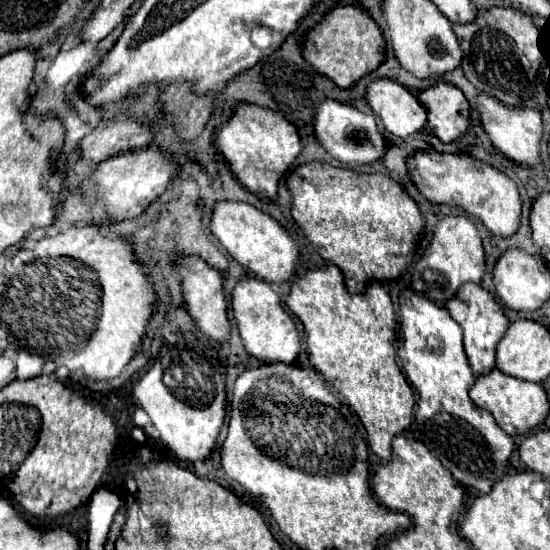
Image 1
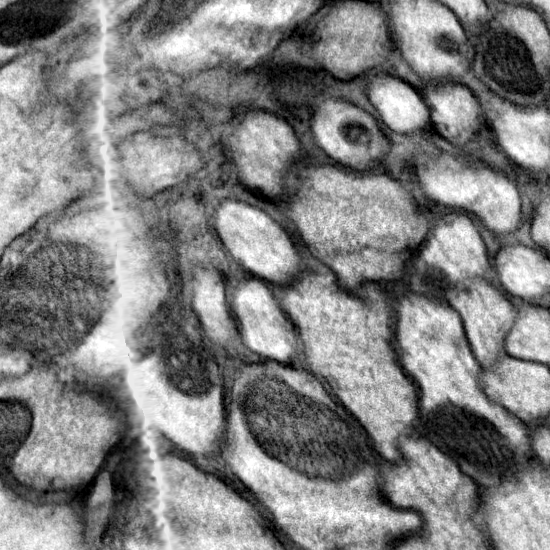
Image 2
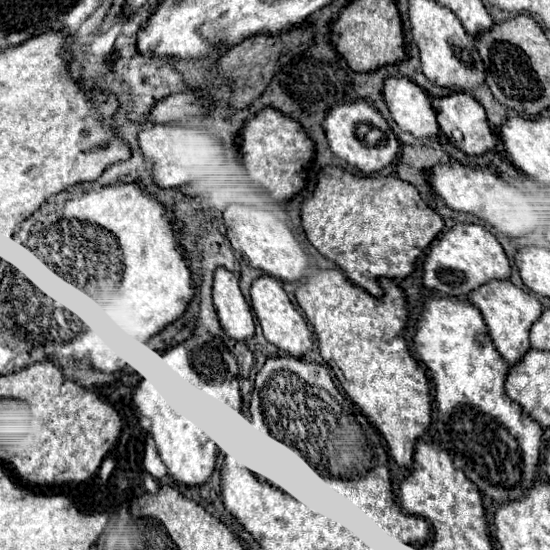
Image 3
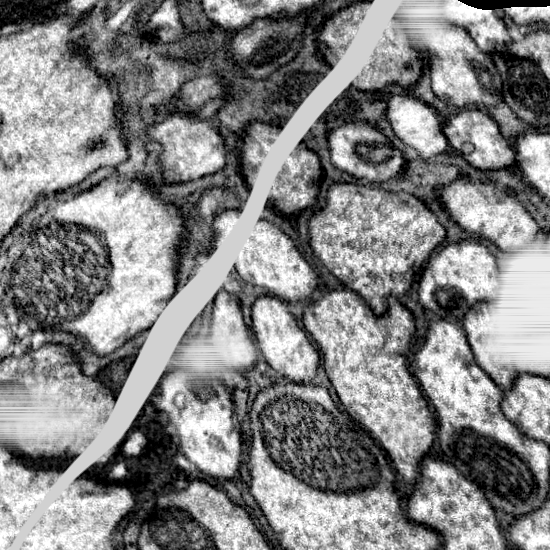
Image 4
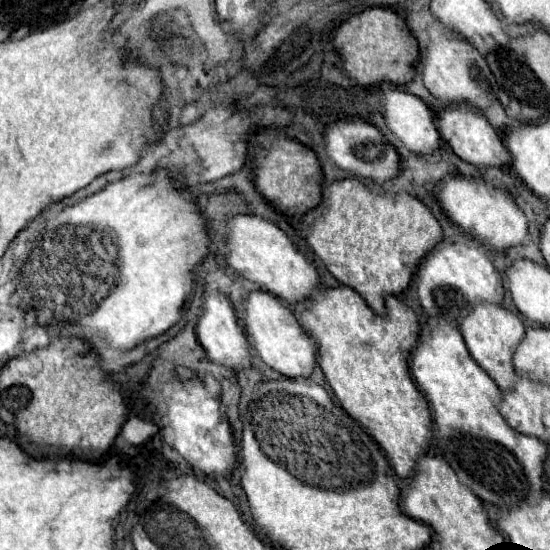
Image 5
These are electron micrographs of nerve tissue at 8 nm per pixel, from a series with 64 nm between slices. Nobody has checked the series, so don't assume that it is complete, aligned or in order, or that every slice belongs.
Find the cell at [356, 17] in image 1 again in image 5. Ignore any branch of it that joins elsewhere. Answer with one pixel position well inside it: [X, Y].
[376, 46]

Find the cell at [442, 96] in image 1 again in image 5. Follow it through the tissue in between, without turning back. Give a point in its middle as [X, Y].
[474, 140]

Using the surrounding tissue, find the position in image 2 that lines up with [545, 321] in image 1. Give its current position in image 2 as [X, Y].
[548, 304]

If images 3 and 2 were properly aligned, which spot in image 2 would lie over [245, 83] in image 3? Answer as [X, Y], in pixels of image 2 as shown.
[241, 88]

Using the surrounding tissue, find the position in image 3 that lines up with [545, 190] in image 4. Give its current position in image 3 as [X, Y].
[540, 182]

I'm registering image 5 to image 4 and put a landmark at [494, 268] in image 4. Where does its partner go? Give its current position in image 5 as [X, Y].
[488, 263]

